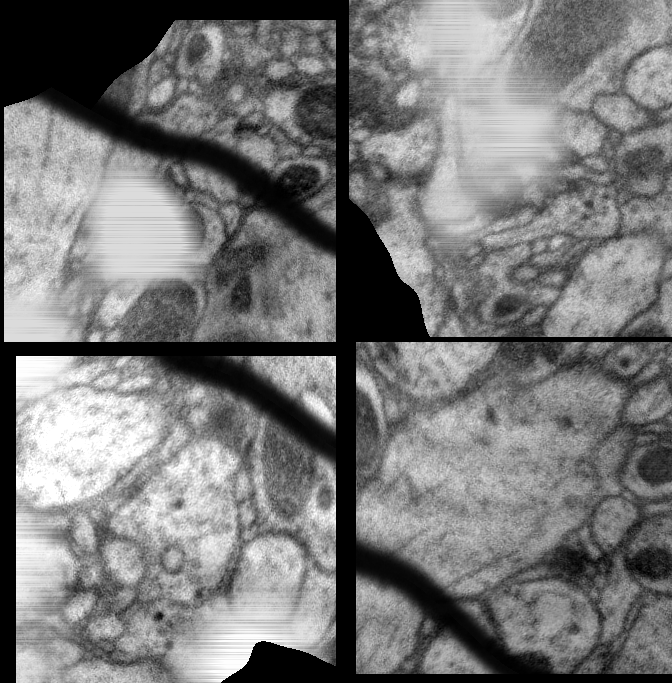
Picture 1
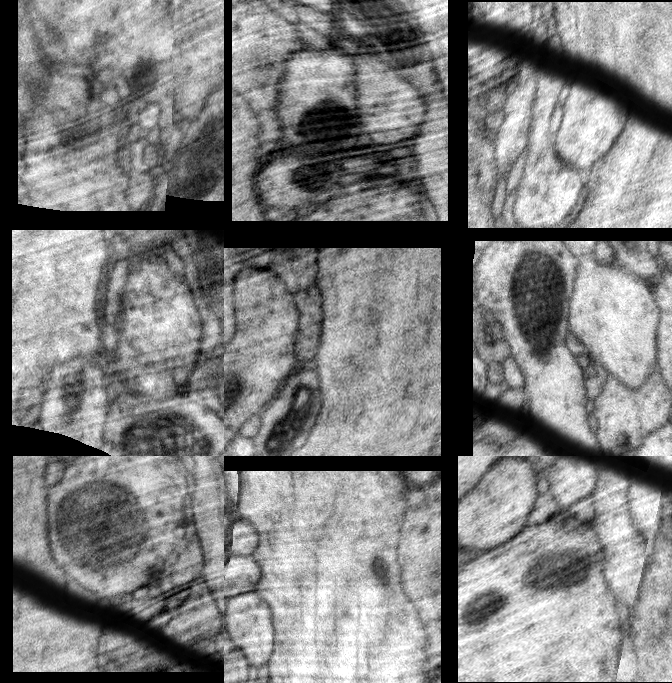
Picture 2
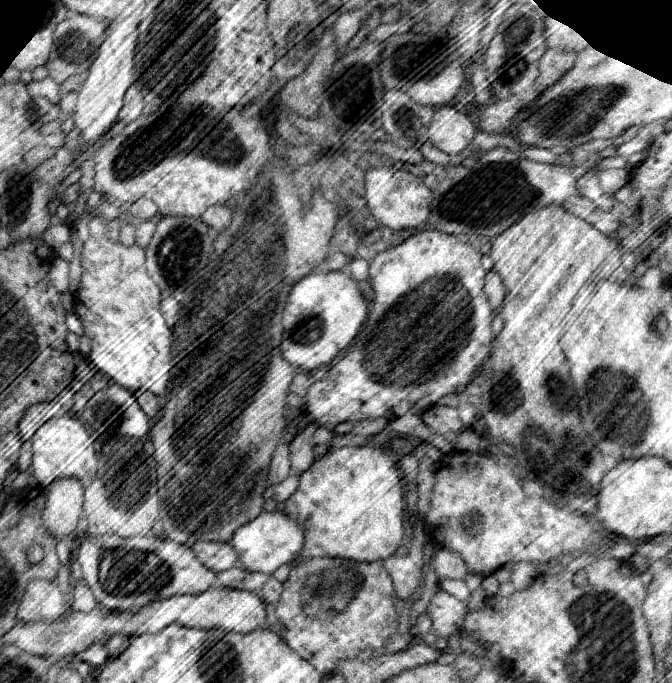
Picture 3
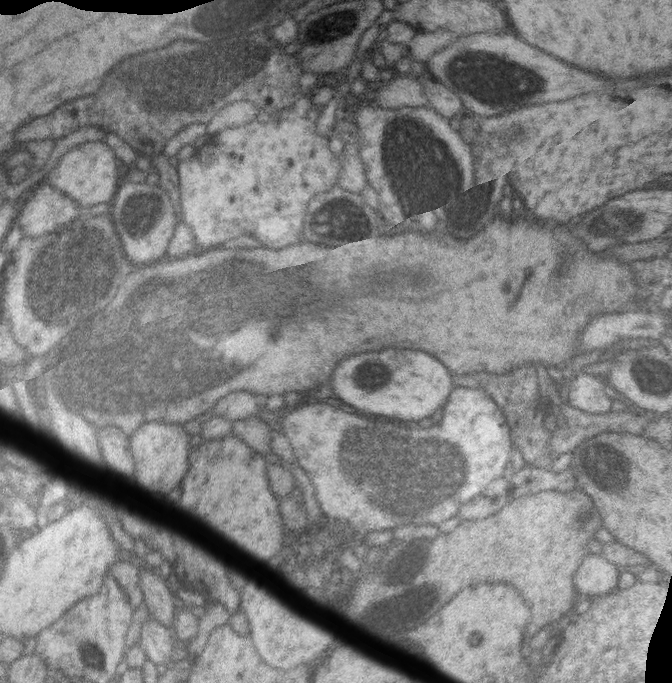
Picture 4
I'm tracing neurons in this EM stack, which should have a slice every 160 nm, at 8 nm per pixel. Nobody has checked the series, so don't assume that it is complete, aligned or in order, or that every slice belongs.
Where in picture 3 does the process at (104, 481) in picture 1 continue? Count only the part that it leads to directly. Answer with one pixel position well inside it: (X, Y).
(349, 501)

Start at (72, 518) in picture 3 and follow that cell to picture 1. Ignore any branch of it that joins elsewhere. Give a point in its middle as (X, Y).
(118, 301)

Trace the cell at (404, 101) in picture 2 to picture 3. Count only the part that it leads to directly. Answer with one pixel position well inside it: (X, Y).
(62, 446)

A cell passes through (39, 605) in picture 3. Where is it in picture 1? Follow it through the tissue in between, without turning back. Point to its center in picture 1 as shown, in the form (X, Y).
(410, 28)

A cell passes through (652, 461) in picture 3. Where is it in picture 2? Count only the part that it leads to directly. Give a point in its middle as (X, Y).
(494, 510)

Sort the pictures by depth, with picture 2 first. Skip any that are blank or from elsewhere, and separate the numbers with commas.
2, 1, 4, 3

